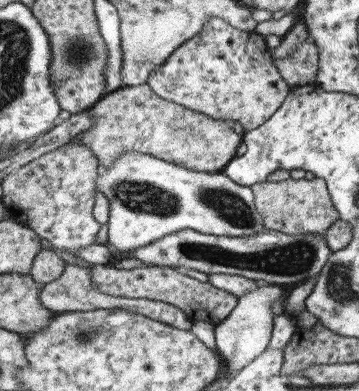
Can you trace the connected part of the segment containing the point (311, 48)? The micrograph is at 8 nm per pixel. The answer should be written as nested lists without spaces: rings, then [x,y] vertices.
[[[310,40],[295,47],[287,57],[272,54],[272,59],[282,81],[290,88],[314,84],[318,71],[318,50]]]

